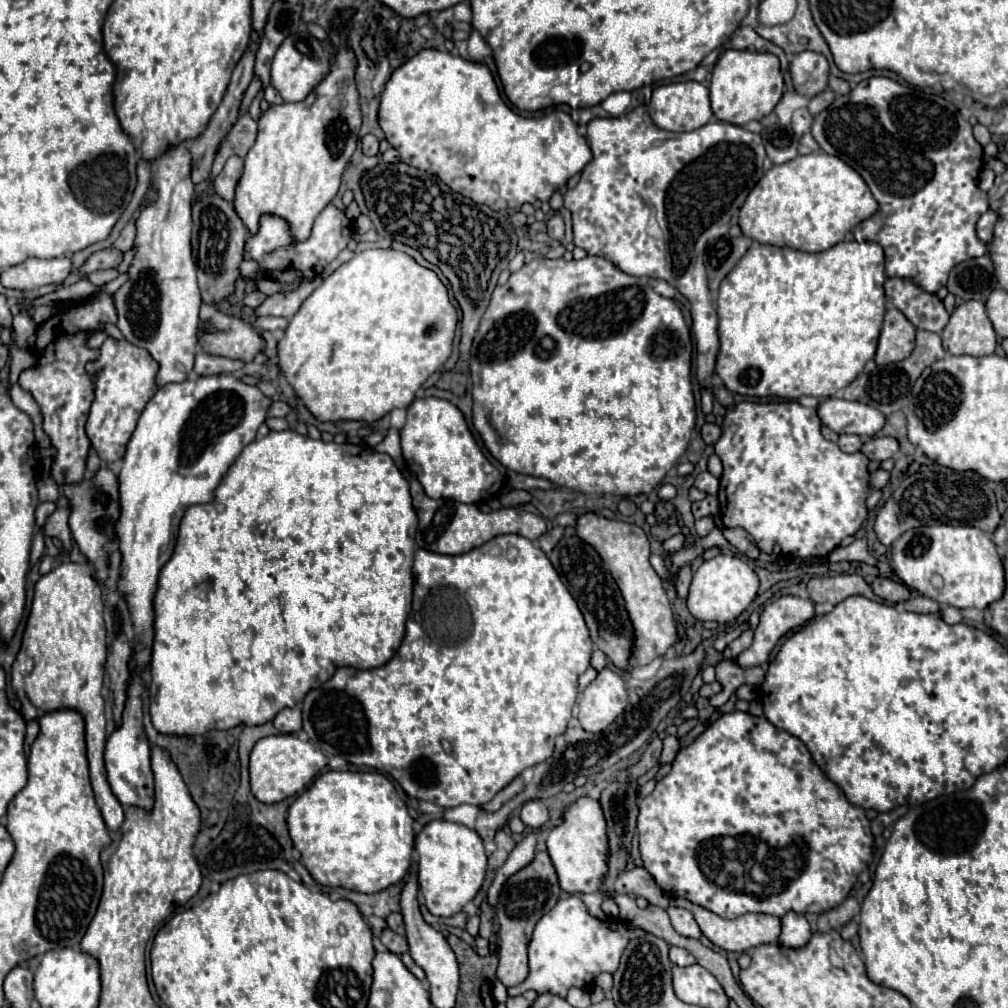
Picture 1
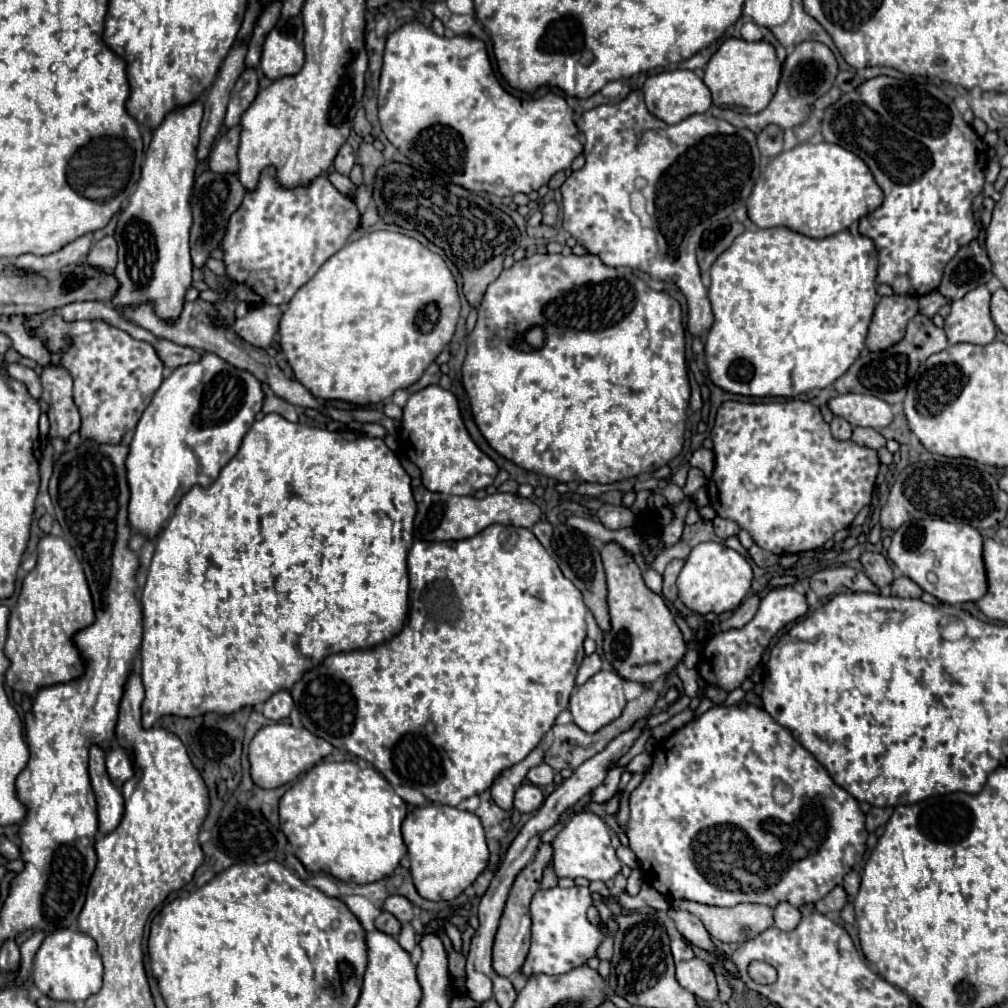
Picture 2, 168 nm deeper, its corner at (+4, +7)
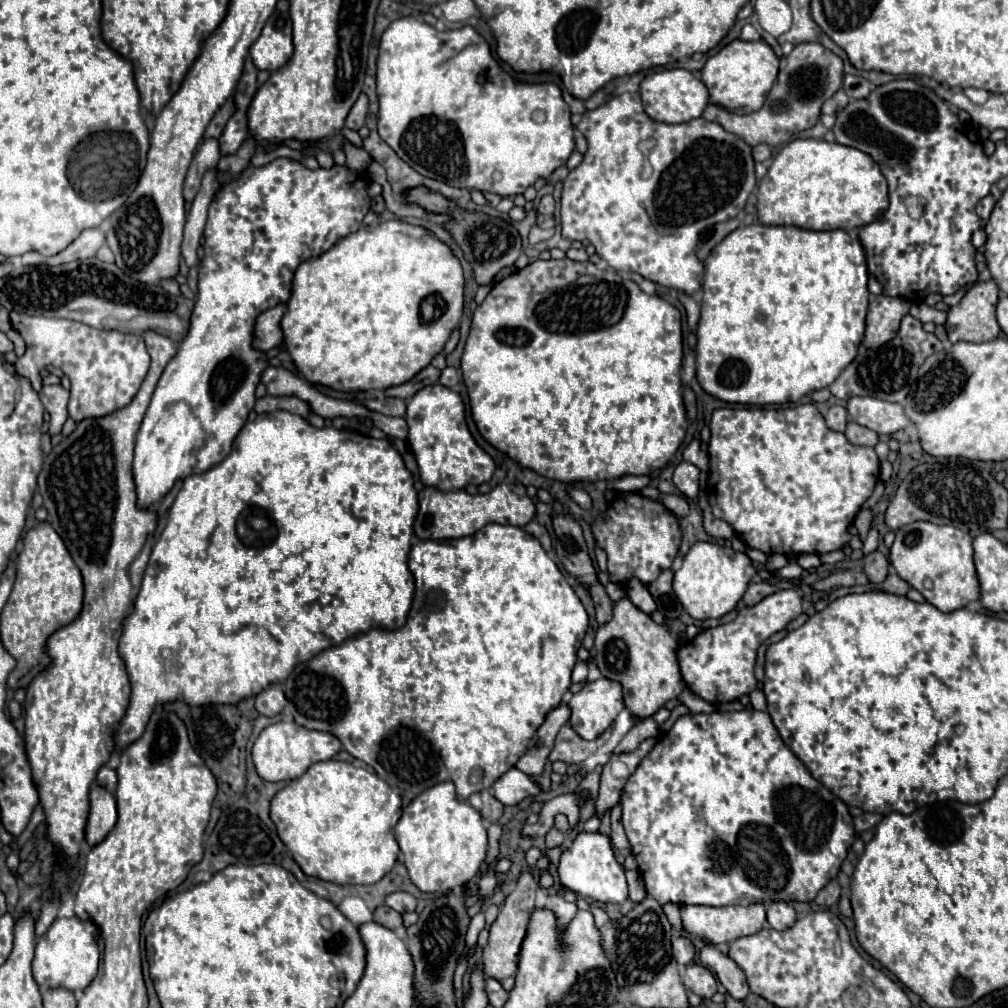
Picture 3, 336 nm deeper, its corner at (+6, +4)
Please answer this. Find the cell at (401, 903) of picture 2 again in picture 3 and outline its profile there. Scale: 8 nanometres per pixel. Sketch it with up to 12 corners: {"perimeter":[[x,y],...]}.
{"perimeter":[[393,892],[385,904],[399,914],[415,912],[417,900],[407,892]]}

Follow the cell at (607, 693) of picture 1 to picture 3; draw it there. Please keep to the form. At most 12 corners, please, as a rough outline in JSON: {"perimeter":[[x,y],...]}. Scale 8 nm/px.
{"perimeter":[[587,682],[569,698],[569,722],[595,740],[625,706],[621,684]]}

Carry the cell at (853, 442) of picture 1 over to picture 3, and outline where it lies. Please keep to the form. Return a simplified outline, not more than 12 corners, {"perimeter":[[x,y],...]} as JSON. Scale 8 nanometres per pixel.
{"perimeter":[[831,406],[825,422],[835,432],[845,432],[847,412]]}

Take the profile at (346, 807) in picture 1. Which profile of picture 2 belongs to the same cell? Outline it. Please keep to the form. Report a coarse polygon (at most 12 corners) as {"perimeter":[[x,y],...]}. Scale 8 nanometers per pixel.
{"perimeter":[[321,761],[279,799],[309,873],[373,883],[407,847],[373,767]]}

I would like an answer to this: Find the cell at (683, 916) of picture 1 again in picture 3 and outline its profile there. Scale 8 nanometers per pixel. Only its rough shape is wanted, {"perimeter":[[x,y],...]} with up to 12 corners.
{"perimeter":[[713,944],[699,960],[727,992],[743,1000],[749,994],[745,972]]}

